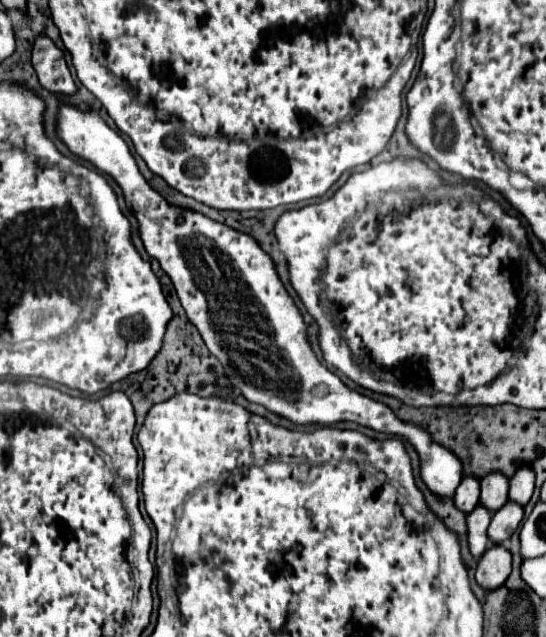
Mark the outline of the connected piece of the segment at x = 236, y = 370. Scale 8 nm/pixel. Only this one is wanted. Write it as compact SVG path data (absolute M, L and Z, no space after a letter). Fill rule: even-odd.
M71 105L59 107L59 121L57 121L57 133L61 141L79 157L91 161L99 171L111 175L117 185L123 189L123 197L127 205L131 207L133 215L137 217L141 225L141 239L145 245L145 251L149 257L157 259L161 269L171 277L177 297L185 309L185 315L191 323L195 323L205 347L215 355L223 369L225 377L229 379L229 385L237 389L247 401L263 405L267 411L295 423L295 425L335 425L339 421L353 421L361 427L369 427L377 433L385 435L399 435L403 441L413 445L413 449L419 455L419 477L427 485L427 489L439 499L451 499L455 495L457 485L461 483L461 461L451 455L445 447L439 447L437 443L431 443L427 439L425 431L419 431L419 427L411 427L411 423L399 423L393 411L385 407L379 401L373 401L371 397L363 397L361 393L347 389L337 375L333 375L327 367L319 363L315 353L311 351L307 337L305 337L305 323L297 307L293 305L293 299L287 295L283 283L279 281L275 273L275 265L267 253L251 239L251 235L243 235L223 223L215 223L213 219L207 219L205 215L193 213L193 211L179 211L177 207L171 207L155 189L149 187L149 183L143 179L143 175L137 169L137 163L133 155L129 153L127 143L121 139L117 131L107 127L107 123L99 117L99 113L85 113ZM135 197L143 197L145 205L137 203Z

